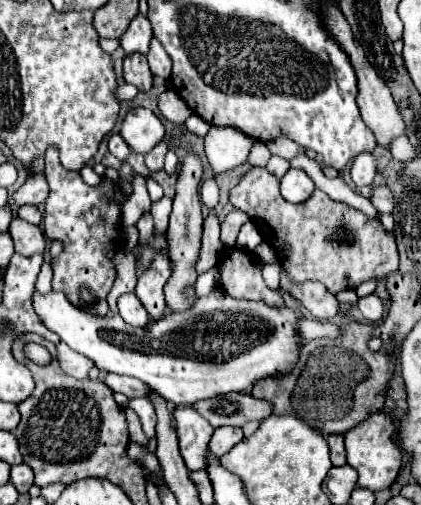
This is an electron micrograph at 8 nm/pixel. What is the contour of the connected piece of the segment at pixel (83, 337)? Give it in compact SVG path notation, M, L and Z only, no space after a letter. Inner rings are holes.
M219 289L209 293L207 297L197 299L187 311L167 313L165 317L147 325L147 329L131 327L119 315L91 315L75 307L59 291L51 291L47 295L35 291L33 309L47 329L55 331L73 351L89 357L99 371L141 379L145 385L149 385L151 391L159 393L165 401L173 403L197 403L217 395L225 395L229 391L245 391L263 377L289 373L295 357L299 357L301 347L301 343L295 337L297 315L291 309L271 309L263 303L235 301Z

